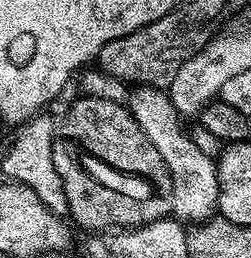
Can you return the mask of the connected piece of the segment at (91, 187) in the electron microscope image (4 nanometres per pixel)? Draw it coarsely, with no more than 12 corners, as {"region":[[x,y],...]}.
{"region":[[52,139],[67,212],[87,234],[126,230],[171,212],[101,186]]}

